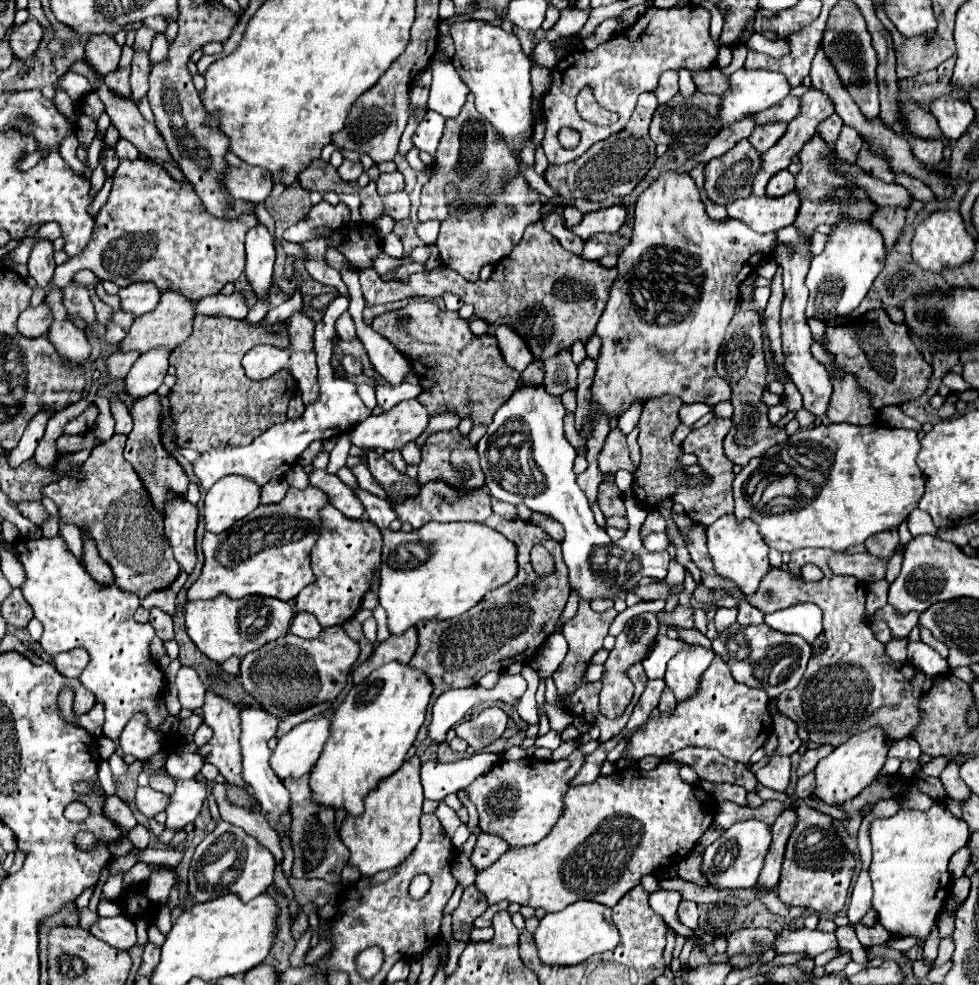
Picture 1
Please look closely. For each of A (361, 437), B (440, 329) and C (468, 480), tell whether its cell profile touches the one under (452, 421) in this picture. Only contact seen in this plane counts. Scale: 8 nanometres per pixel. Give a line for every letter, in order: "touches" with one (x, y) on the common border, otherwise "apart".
A: touches (426, 427)
B: touches (447, 410)
C: touches (435, 432)

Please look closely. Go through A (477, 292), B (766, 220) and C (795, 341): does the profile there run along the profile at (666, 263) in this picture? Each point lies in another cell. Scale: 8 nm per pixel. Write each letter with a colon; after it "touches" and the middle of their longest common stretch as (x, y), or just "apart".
A: touches (607, 300)
B: touches (750, 227)
C: touches (776, 245)

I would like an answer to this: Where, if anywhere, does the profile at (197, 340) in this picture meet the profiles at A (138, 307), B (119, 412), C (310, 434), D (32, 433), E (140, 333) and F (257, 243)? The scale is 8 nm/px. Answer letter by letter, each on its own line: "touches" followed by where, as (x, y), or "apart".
A: apart
B: apart
C: touches (248, 443)
D: apart
E: touches (188, 337)
F: touches (249, 322)

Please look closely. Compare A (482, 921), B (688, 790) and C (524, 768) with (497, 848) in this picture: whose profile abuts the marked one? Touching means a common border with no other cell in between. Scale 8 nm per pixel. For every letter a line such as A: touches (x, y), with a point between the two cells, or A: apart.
A: apart
B: touches (494, 861)
C: touches (497, 835)

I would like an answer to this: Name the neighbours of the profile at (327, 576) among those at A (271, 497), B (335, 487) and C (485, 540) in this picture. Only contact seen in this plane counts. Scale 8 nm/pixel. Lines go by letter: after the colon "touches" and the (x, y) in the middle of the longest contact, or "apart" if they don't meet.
A: apart
B: touches (345, 515)
C: touches (381, 544)

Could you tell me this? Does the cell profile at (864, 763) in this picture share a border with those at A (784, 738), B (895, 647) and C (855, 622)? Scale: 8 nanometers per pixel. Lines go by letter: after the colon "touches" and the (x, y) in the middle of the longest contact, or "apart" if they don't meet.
A: apart
B: apart
C: touches (866, 731)

